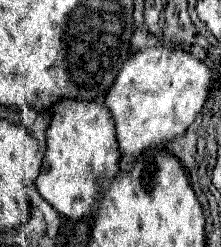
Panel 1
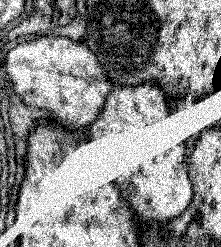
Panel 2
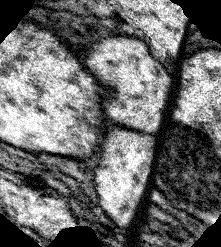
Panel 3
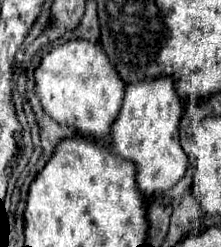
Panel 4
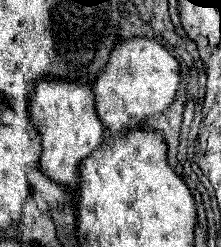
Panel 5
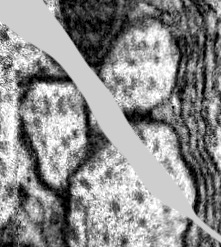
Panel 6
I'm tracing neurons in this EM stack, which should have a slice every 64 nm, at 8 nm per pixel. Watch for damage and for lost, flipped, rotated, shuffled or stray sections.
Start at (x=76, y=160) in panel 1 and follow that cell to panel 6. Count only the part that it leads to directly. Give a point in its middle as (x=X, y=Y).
(x=54, y=117)

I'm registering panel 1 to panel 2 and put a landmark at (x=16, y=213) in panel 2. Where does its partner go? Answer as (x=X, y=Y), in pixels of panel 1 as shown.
(x=201, y=217)

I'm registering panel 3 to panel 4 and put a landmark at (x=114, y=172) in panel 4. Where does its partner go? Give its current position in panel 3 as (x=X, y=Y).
(x=93, y=96)

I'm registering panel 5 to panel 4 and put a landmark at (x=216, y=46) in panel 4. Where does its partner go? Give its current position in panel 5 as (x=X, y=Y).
(x=2, y=46)

